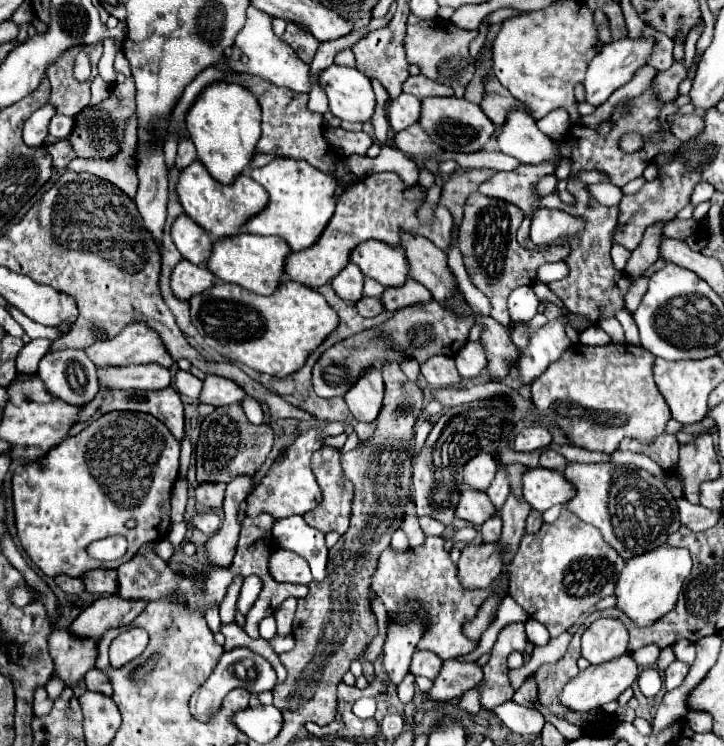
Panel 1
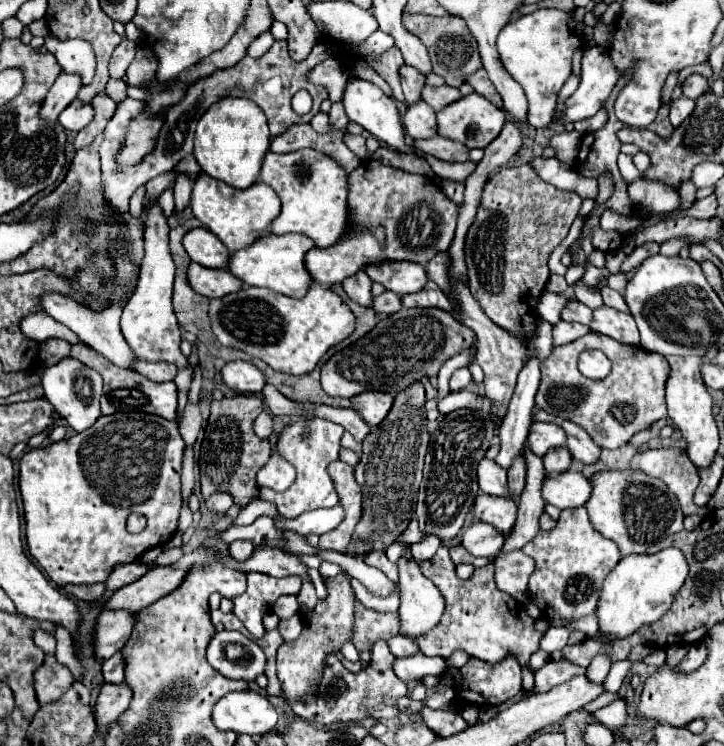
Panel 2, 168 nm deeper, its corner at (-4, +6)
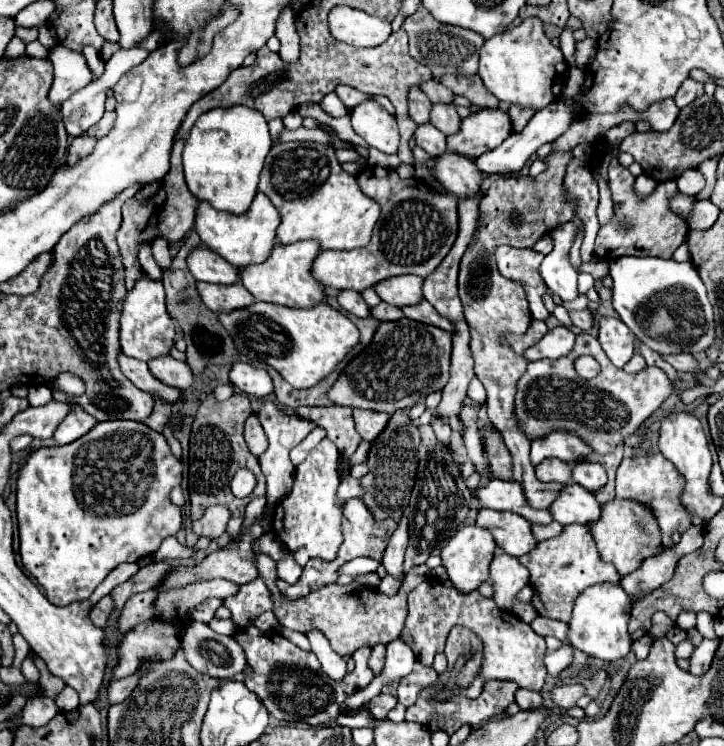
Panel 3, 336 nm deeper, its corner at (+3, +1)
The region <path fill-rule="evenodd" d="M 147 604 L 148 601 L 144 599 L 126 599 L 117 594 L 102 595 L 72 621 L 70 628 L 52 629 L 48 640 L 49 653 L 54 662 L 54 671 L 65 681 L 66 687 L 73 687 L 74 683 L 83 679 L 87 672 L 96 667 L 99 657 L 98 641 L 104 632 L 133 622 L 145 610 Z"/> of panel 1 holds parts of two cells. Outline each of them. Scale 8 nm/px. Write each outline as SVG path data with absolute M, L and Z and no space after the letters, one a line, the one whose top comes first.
M117 594L102 595L83 610L68 629L76 636L93 637L99 641L110 628L133 622L147 604L144 599L126 599Z
M52 629L48 648L54 662L54 671L65 681L66 687L73 687L80 679L83 679L87 672L96 667L99 657L98 641L93 637L76 636L76 633L69 629Z

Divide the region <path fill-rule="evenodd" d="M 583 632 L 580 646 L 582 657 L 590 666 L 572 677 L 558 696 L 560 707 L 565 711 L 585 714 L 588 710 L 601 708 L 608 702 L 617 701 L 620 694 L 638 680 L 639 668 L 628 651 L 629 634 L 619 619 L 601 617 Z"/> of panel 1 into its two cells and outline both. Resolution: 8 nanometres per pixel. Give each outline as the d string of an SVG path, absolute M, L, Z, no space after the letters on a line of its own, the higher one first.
M601 617L583 632L582 657L590 665L600 665L628 652L629 634L619 619Z
M630 651L621 657L617 657L616 660L611 660L611 662L590 665L563 685L563 689L558 696L559 705L565 711L575 711L582 714L594 708L599 709L608 702L617 701L620 694L638 680L638 671L639 668L631 658Z

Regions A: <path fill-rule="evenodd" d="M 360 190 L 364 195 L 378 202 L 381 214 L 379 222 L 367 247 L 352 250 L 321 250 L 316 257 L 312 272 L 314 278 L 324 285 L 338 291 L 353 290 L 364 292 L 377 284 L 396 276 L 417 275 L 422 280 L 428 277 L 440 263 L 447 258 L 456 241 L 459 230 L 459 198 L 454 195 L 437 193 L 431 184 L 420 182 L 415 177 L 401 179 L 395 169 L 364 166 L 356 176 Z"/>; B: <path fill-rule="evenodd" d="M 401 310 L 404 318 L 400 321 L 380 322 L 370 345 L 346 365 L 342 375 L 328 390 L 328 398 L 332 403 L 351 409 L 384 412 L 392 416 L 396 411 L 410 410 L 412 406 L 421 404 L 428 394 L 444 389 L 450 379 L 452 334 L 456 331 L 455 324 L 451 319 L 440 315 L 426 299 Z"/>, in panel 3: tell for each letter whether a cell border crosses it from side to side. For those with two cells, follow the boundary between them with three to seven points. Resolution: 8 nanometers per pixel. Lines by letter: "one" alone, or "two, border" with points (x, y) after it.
A: one
B: two, border (404, 316), (437, 326), (451, 334)

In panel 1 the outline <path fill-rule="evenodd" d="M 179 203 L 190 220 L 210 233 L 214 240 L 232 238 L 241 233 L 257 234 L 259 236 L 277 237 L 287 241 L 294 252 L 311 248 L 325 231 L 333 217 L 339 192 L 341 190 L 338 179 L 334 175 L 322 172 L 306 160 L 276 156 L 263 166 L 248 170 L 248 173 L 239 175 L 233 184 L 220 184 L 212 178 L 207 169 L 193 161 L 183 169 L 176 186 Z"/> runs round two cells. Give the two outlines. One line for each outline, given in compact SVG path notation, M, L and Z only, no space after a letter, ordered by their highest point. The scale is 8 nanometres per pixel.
M281 156L263 167L248 170L248 174L269 193L269 203L263 212L247 222L246 233L282 238L294 252L311 248L318 242L333 217L341 190L334 175L318 170L306 160Z
M199 160L193 161L181 171L176 187L184 214L210 233L214 240L232 238L244 233L247 222L259 212L263 212L269 203L269 193L250 178L248 173L237 176L233 184L220 184L212 178Z

